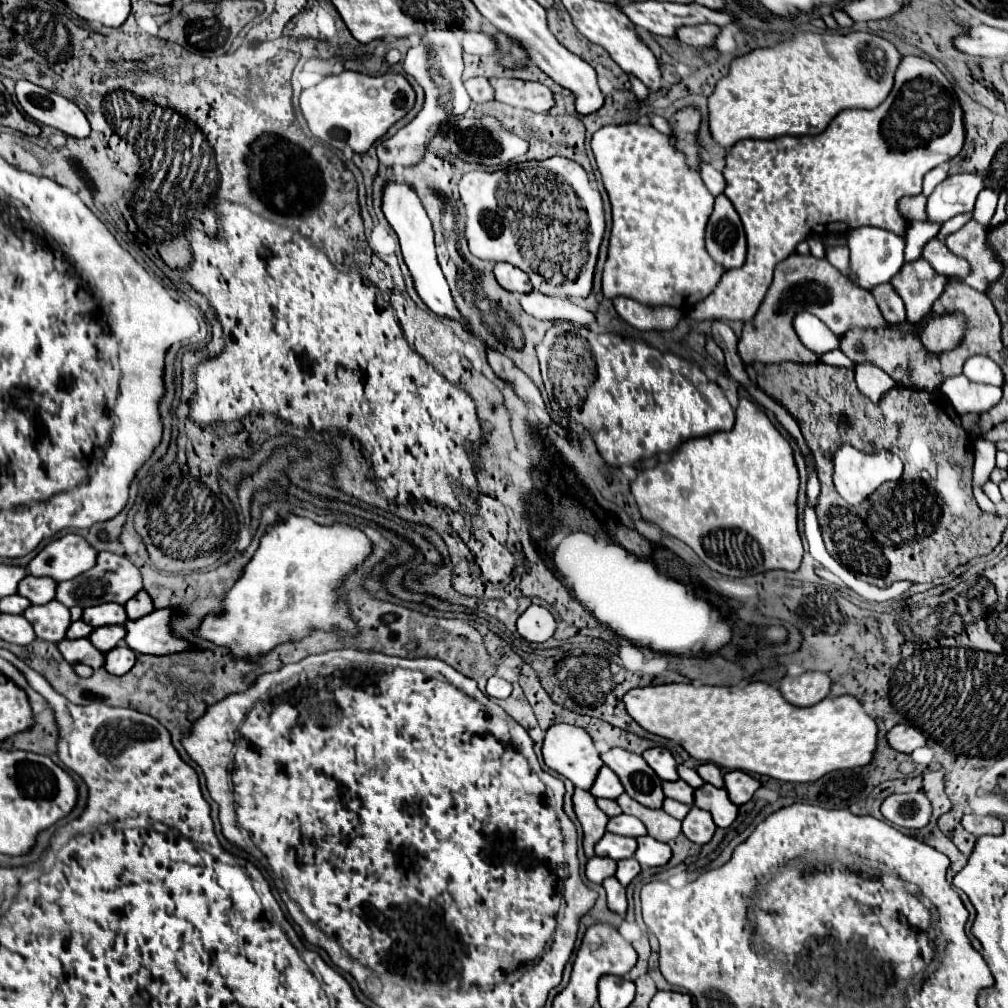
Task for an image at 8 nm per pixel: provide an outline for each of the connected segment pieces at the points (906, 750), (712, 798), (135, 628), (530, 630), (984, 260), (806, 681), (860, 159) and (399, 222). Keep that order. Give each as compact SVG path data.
M895 726L889 730L887 740L891 744L891 748L895 748L897 752L903 754L911 754L915 748L921 748L927 744L925 736L921 732L917 732L913 726Z
M703 784L701 788L695 790L695 806L711 812L713 822L719 828L731 826L731 822L737 818L737 806L729 800L725 788L715 788L711 784Z
M153 610L149 616L127 620L125 628L125 644L137 654L171 654L185 650L185 642L171 636L169 618L171 610Z
M529 606L517 620L517 632L527 642L545 642L555 634L555 618L543 606Z
M971 218L961 230L951 234L945 240L946 246L955 254L969 262L969 276L959 278L963 284L969 284L975 290L987 290L1003 274L1003 264L997 252L991 252L987 246L987 226Z
M803 672L801 676L785 674L779 690L793 706L813 706L829 694L831 678L825 672Z
M905 56L897 68L897 74L895 74L895 86L891 90L891 94L885 98L885 102L881 106L877 106L875 110L843 110L841 114L837 114L831 124L827 126L825 132L817 134L817 136L783 136L783 138L775 138L775 140L741 140L739 144L735 144L729 154L727 154L727 166L723 170L723 176L727 180L727 188L725 188L725 196L731 200L731 204L735 206L737 214L741 216L741 222L745 226L745 234L747 234L747 260L741 268L733 268L733 270L727 270L725 276L721 278L721 282L717 284L717 288L701 302L697 302L689 316L693 320L739 320L739 322L749 322L753 320L755 312L759 310L771 282L773 282L773 270L777 266L777 262L789 258L797 244L803 242L809 234L829 234L829 232L847 232L851 228L859 228L859 226L879 226L879 228L885 228L885 230L891 230L895 234L905 234L905 228L907 228L907 222L905 218L899 214L897 210L897 202L899 198L903 196L913 196L913 194L919 194L921 192L921 180L923 176L937 168L939 164L943 162L949 162L953 156L957 156L961 152L961 146L963 146L963 140L965 140L965 128L963 128L963 112L961 112L961 106L957 102L957 96L953 92L953 86L951 82L941 74L941 70L925 60L925 58L917 58L917 56Z
M395 180L389 182L385 186L385 194L383 194L383 214L387 218L387 222L391 224L391 228L397 232L399 242L401 242L401 252L403 252L403 260L413 276L413 284L415 290L419 294L419 298L427 304L427 308L431 312L435 312L437 316L445 316L451 320L461 322L463 326L467 326L467 320L461 316L459 308L455 306L455 300L451 296L451 288L445 280L445 274L437 262L437 254L435 254L435 244L433 244L433 228L431 228L431 220L425 212L425 208L421 206L417 194L403 182L403 180Z

